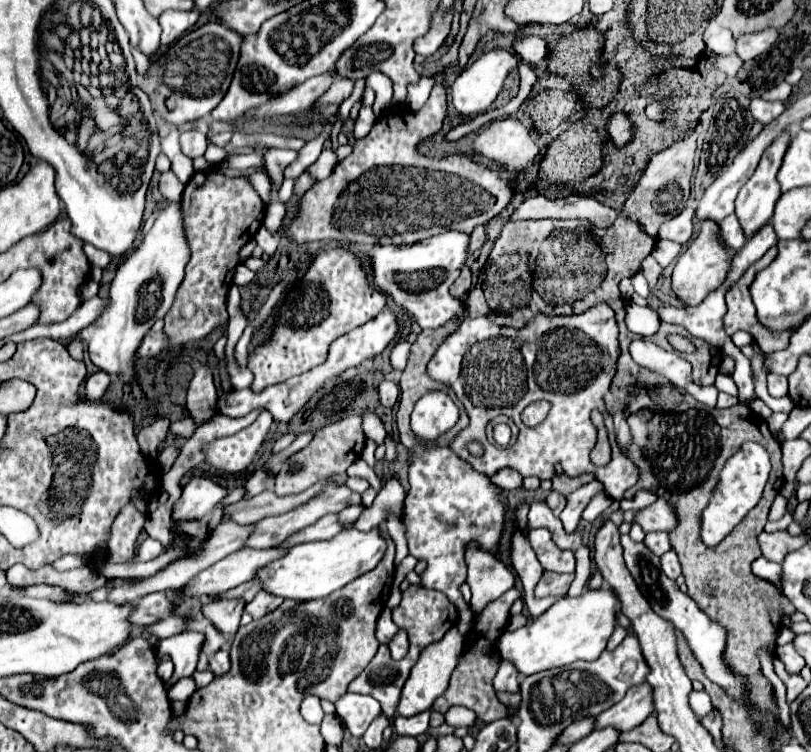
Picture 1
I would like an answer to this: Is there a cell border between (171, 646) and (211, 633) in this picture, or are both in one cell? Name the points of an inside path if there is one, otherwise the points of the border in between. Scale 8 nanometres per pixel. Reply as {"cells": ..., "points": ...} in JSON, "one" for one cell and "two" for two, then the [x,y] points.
{"cells":"two","points":[[196,670],[199,655],[201,654],[201,651],[203,650],[206,641],[205,634],[202,630]]}

